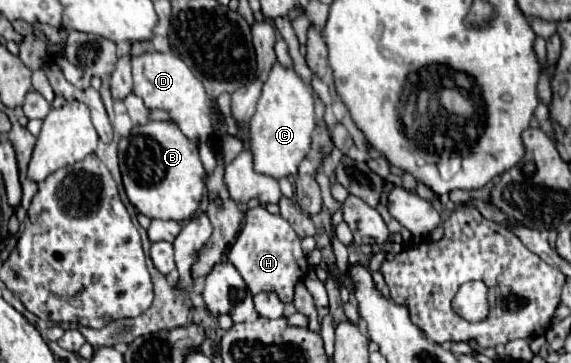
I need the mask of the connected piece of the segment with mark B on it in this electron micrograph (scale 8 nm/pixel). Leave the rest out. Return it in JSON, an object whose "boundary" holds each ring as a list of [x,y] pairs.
{"boundary":[[[151,121],[133,127],[129,137],[119,141],[119,167],[129,201],[151,219],[187,221],[199,213],[205,169],[197,143],[189,141],[175,123]]]}

